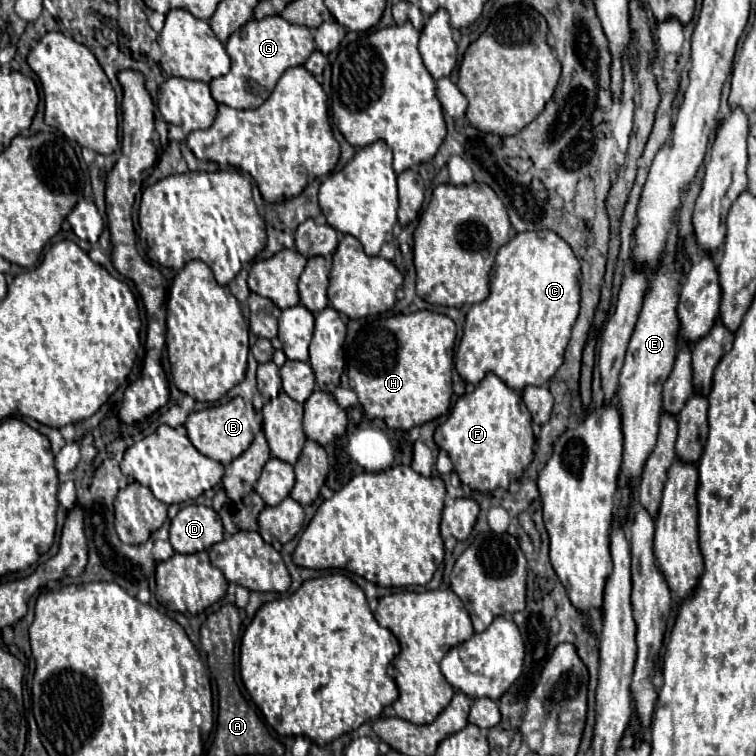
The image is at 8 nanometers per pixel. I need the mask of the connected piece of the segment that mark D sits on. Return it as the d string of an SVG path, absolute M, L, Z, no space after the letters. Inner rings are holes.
M187 505L171 521L169 543L177 553L199 553L223 539L219 515L205 505Z

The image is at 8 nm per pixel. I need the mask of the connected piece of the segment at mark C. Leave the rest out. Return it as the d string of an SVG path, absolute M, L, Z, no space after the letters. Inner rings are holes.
M553 231L517 233L503 245L491 269L491 293L485 301L475 303L467 311L463 339L455 353L455 369L465 383L479 385L487 373L495 373L507 387L521 393L529 385L545 385L563 363L563 353L571 337L571 329L579 315L579 261L571 247Z

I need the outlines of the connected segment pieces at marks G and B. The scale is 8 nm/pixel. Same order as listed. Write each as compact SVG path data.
M277 15L265 17L265 21L249 21L229 37L225 49L231 57L231 71L209 83L213 99L233 109L257 109L273 93L279 77L287 69L303 65L315 51L315 45L307 27L291 25Z
M235 397L225 405L189 413L185 421L185 429L187 429L187 437L191 439L191 443L199 453L203 453L213 461L229 465L251 445L254 436L261 430L261 425L252 403L247 403L241 397Z

